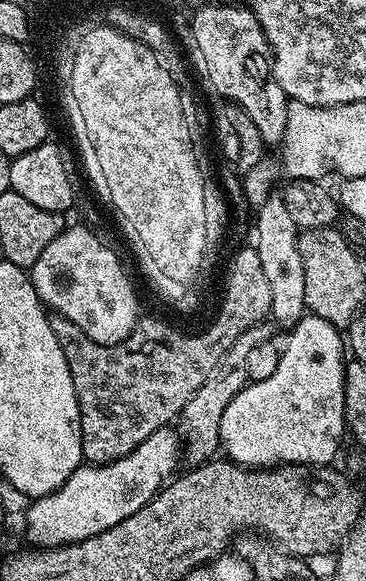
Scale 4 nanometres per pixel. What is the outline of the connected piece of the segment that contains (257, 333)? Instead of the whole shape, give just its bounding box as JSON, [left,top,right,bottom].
[180,323,272,466]

